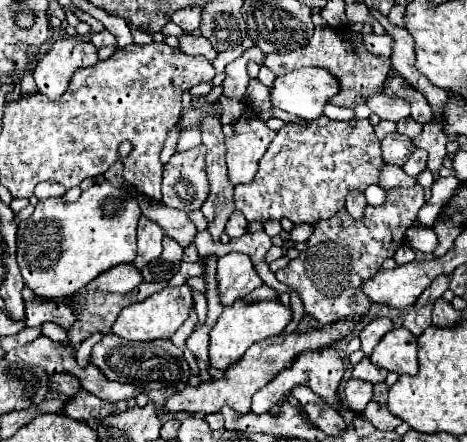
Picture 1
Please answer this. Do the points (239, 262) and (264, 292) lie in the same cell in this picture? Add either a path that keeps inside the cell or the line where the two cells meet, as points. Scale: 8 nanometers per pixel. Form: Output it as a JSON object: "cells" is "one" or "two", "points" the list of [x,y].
{"cells":"two","points":[[240,300],[240,298],[245,297],[245,295],[251,294],[251,291],[256,290],[256,288],[260,287],[260,284],[263,283]]}

